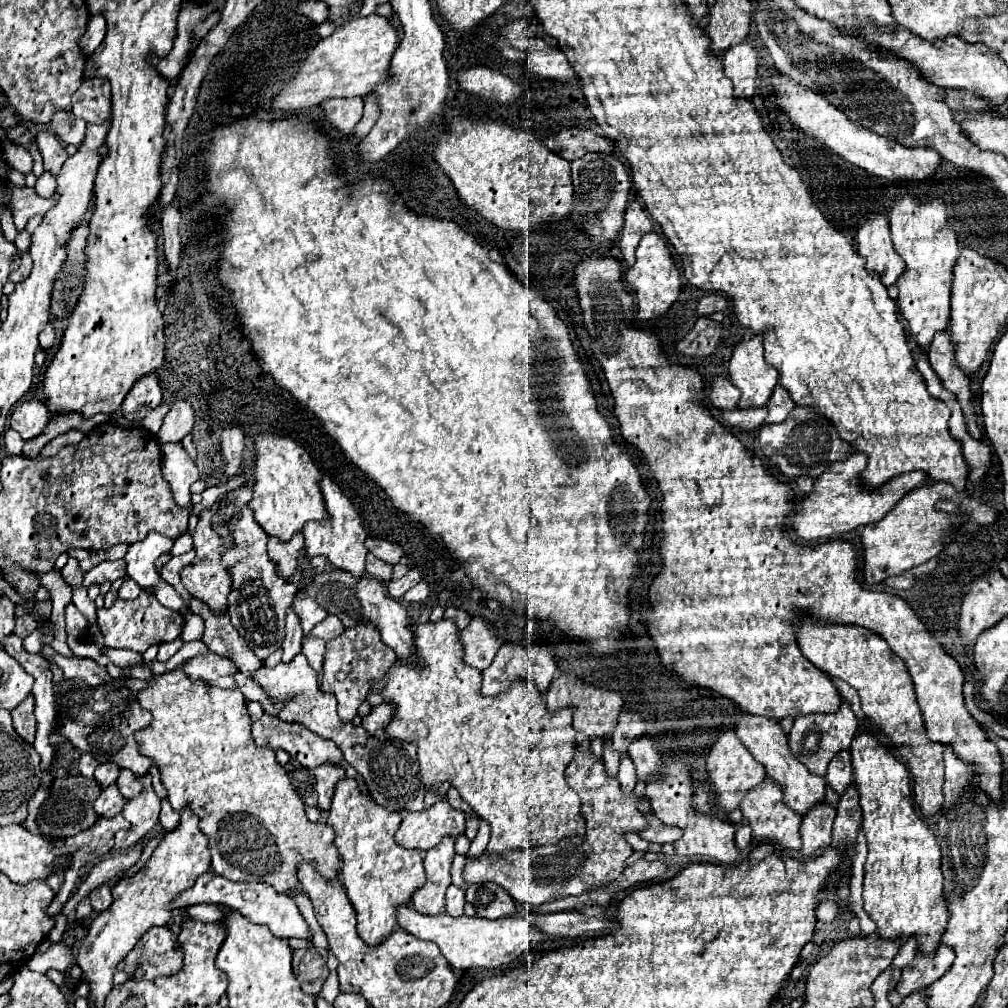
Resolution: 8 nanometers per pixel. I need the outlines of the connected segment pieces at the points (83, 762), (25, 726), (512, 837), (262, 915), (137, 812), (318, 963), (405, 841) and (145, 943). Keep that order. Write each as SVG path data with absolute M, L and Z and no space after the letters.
M81 754L77 768L79 768L79 772L81 772L85 778L93 778L93 772L95 772L95 768L97 768L97 760L95 760L91 754Z
M29 696L25 702L21 702L13 712L13 726L15 726L15 732L27 742L27 744L33 744L33 738L35 738L35 730L37 730L37 720L35 720L35 714L33 714L33 696Z
M441 620L441 622L427 622L427 624L413 624L413 632L415 632L415 646L417 646L417 654L421 658L421 666L409 666L409 664L403 664L401 660L397 660L389 672L385 674L385 678L381 680L387 680L387 688L381 690L385 700L395 704L397 712L395 712L395 718L393 722L389 722L389 726L385 728L385 732L393 738L399 738L399 740L405 740L405 742L411 742L417 746L417 758L419 758L419 764L421 764L421 778L423 778L423 784L427 790L433 790L437 788L439 784L447 782L449 786L453 786L455 790L461 792L461 798L479 814L479 818L487 820L489 826L491 826L491 840L489 840L489 846L487 846L487 854L491 856L501 856L501 854L507 854L511 850L535 850L537 846L543 846L543 844L559 844L561 838L569 838L569 836L579 836L583 838L585 836L585 822L583 822L583 816L579 812L581 808L581 802L579 802L579 796L573 788L569 788L567 780L565 780L565 770L569 766L569 762L573 760L575 756L575 728L571 726L571 716L573 716L573 708L563 708L559 712L547 712L547 706L545 706L545 700L541 698L541 692L537 692L533 688L533 684L529 682L515 682L507 692L499 694L497 698L491 698L491 696L483 696L479 690L481 690L481 672L477 668L471 668L463 662L463 646L459 642L459 630L455 626L453 620Z
M203 874L201 878L197 878L197 882L187 888L175 902L175 908L181 908L185 904L223 904L229 906L237 912L241 912L241 916L245 916L247 920L251 920L253 924L265 924L269 926L269 930L281 938L281 940L289 940L289 938L303 938L303 940L311 940L313 932L309 930L305 918L301 916L297 904L285 896L275 892L271 886L261 886L261 882L231 882L223 876L217 874Z
M151 774L145 776L145 790L133 800L127 800L123 806L123 818L129 820L131 828L127 832L117 832L115 834L115 852L127 850L135 842L143 840L147 832L157 824L159 820L159 810L161 810L161 800L153 792L151 786Z
M309 944L303 950L293 952L293 972L301 982L301 990L305 994L319 994L329 968L327 968L329 952L323 948L315 948Z
M447 800L437 802L423 812L407 812L395 834L395 842L403 848L431 850L445 836L465 834L465 816L449 806Z
M167 926L149 928L123 960L129 978L147 980L181 970L183 954L175 948L175 940L177 936Z

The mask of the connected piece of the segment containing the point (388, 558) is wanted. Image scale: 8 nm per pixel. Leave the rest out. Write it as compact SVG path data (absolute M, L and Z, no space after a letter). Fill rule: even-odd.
M367 538L367 540L365 540L365 546L367 546L367 550L369 550L371 554L375 554L377 558L381 558L381 560L393 564L393 566L399 564L399 560L401 560L401 556L403 556L401 546L391 544L391 542L387 542L387 540L381 540L381 538Z

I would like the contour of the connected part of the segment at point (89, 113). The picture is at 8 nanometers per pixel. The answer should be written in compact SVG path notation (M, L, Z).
M105 78L85 80L73 94L73 116L89 124L111 120L111 86Z

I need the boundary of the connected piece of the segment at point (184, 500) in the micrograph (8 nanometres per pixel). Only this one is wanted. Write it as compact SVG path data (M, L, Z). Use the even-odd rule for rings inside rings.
M163 444L161 450L163 450L163 474L171 484L175 502L183 508L189 508L191 506L189 486L199 480L197 466L181 444Z

